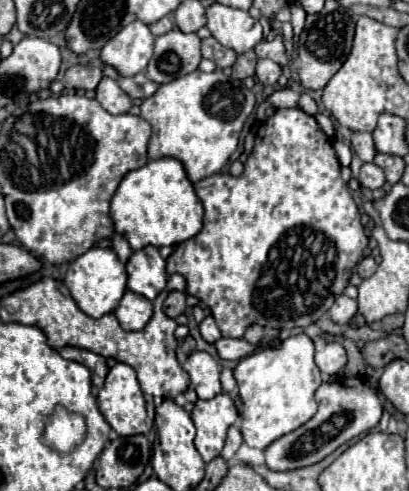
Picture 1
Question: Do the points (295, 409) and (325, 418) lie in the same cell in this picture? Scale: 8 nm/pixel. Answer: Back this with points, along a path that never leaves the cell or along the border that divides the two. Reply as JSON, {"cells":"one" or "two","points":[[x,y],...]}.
{"cells":"two","points":[[273,442],[277,438],[293,432],[299,426],[303,426],[307,420],[313,418],[318,410],[315,394],[323,380]]}

